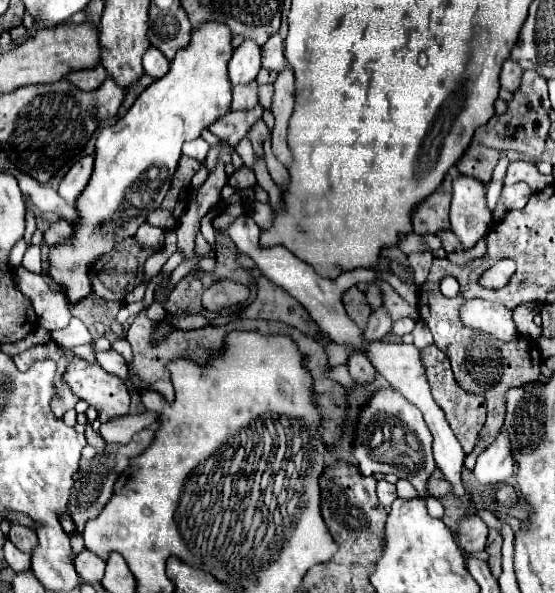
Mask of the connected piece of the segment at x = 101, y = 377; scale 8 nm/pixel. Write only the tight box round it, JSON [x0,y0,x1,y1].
[63,356,129,422]

